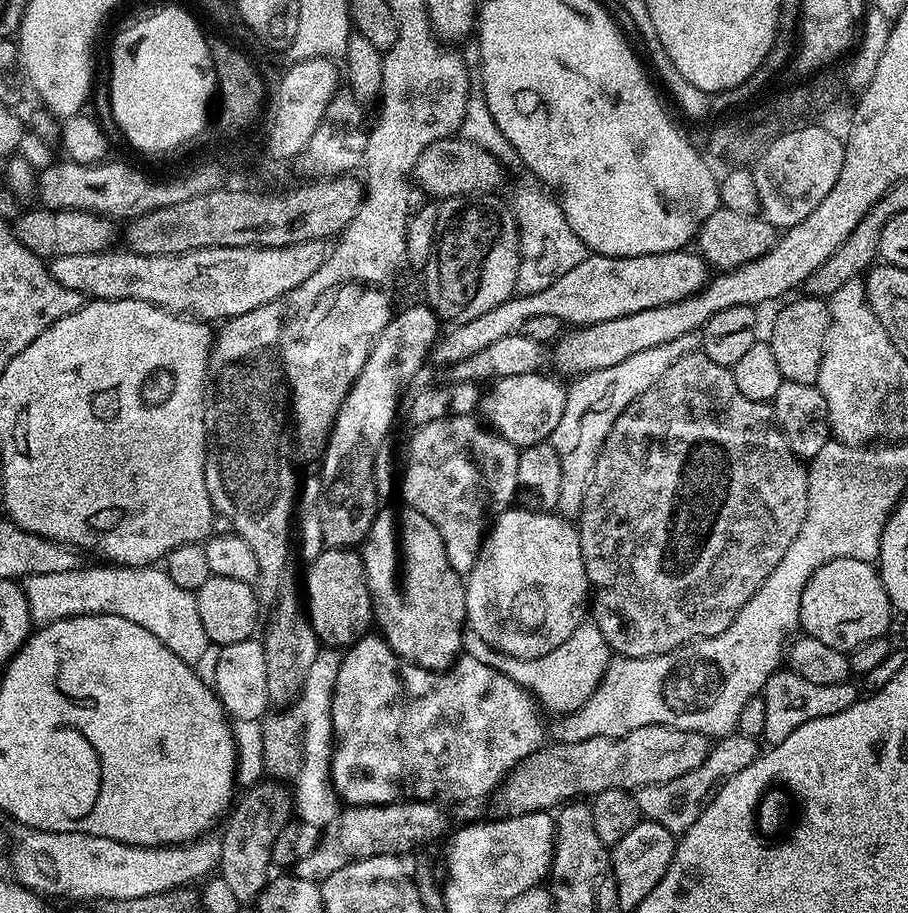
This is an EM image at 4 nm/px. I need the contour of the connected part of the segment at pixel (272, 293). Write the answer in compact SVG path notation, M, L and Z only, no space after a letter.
M311 240L281 248L218 246L190 250L177 256L143 256L127 250L116 251L62 254L50 262L54 282L62 282L66 290L81 292L93 300L141 300L150 302L155 308L167 308L169 312L177 314L191 314L205 322L223 322L277 300L282 294L294 290L294 286L302 286L302 282L306 282L306 278L310 278L310 274L322 266L326 244L322 240Z

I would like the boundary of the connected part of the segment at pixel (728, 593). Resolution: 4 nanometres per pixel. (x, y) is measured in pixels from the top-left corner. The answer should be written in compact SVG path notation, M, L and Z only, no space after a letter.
M700 350L688 352L680 356L650 390L643 392L610 426L610 434L606 434L606 442L596 459L592 471L592 481L588 483L586 498L582 502L582 510L578 517L578 531L582 546L582 562L586 566L586 578L590 589L590 616L602 630L602 638L606 638L609 649L616 656L630 658L646 658L673 652L676 648L689 644L691 640L701 640L707 636L717 636L734 622L738 610L754 598L758 586L770 578L770 570L782 562L782 554L790 550L790 542L798 538L798 530L802 530L802 522L806 518L808 505L808 469L805 461L795 456L776 424L776 413L771 403L762 400L751 400L738 390L734 383L731 367L718 365L704 356Z

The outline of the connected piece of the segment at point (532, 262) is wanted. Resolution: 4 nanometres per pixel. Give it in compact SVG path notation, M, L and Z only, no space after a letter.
M532 184L522 185L510 199L512 215L515 216L520 231L520 265L516 292L521 296L546 290L550 282L562 278L566 270L574 270L574 266L578 266L578 262L582 262L586 255L584 243L580 241L578 234L574 234L574 230L570 230L570 222L566 222L566 214L560 209L559 199L543 187Z

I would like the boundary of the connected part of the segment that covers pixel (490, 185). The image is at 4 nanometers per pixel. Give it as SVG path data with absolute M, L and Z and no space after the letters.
M447 136L438 142L430 142L430 146L422 150L416 163L414 180L429 197L440 196L441 201L449 200L451 196L484 198L489 194L496 194L503 186L504 172L505 165L498 158L494 158L490 150L482 150L482 146L463 138Z

